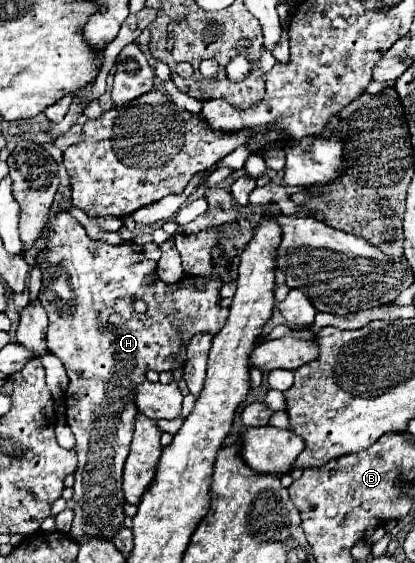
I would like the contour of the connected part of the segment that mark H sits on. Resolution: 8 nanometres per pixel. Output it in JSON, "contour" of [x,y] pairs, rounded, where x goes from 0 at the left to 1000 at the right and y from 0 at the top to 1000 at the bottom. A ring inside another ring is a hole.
{"contour":[[[159,357],[140,361],[140,375],[120,385],[106,428],[111,439],[87,453],[87,471],[101,481],[96,538],[116,556],[116,620],[159,652],[169,670],[154,716],[159,716],[159,751],[178,769],[188,808],[188,837],[178,858],[178,929],[169,954],[193,957],[198,950],[270,957],[270,947],[299,925],[299,876],[294,876],[294,829],[308,812],[308,790],[318,783],[318,755],[333,734],[323,691],[352,673],[352,659],[419,659],[448,645],[448,613],[472,591],[520,595],[545,563],[549,549],[530,545],[530,492],[516,485],[492,492],[492,513],[472,510],[472,488],[443,488],[429,503],[405,506],[376,496],[376,464],[357,460],[347,446],[333,446],[323,428],[265,435],[212,421],[198,396],[188,396],[164,375]],[[371,488],[366,503],[352,503]],[[342,531],[357,549],[333,560],[323,552],[323,535]]]}

